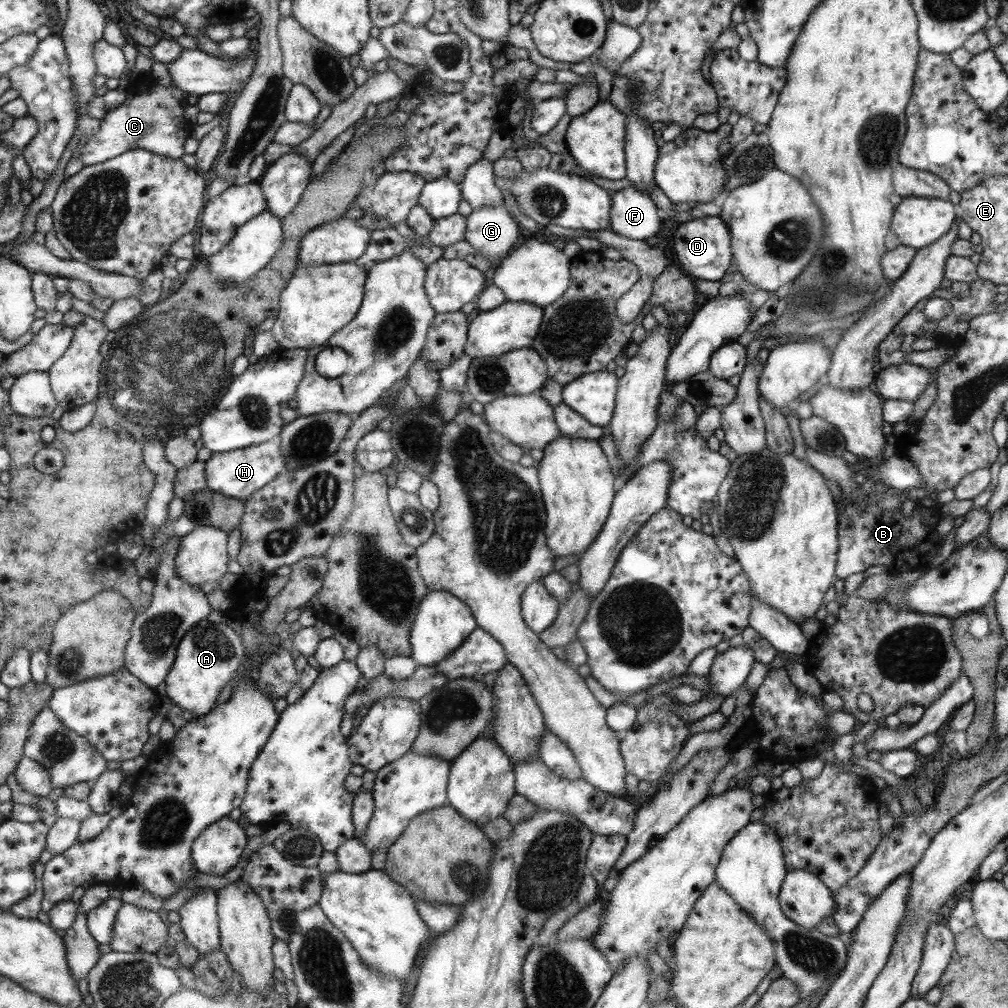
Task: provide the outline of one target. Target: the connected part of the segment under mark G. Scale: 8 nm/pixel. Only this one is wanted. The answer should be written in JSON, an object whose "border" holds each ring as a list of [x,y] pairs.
{"border":[[[504,204],[484,206],[465,216],[463,240],[472,246],[474,252],[480,252],[490,262],[507,256],[520,236],[518,224],[504,207]]]}

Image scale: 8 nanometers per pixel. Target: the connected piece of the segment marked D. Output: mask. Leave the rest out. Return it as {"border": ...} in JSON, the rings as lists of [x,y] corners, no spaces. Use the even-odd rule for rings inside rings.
{"border":[[[720,216],[704,217],[698,220],[679,222],[674,233],[674,252],[680,266],[693,278],[720,281],[734,262],[729,225]]]}

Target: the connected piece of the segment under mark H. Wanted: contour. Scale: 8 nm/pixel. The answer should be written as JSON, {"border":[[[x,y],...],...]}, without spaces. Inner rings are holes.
{"border":[[[275,437],[240,451],[212,453],[211,458],[204,463],[204,475],[208,490],[245,502],[255,492],[271,483],[286,466],[287,458],[284,458],[283,446],[279,444],[279,437]]]}

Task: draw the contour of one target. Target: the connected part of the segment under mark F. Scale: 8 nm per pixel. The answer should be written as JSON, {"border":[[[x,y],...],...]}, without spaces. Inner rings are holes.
{"border":[[[633,187],[613,193],[609,228],[632,240],[658,236],[665,222],[654,201]]]}

